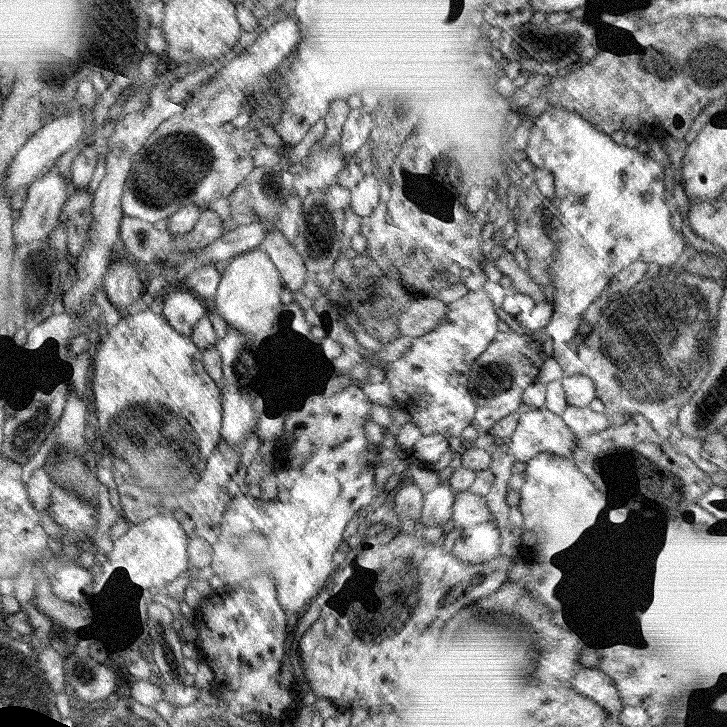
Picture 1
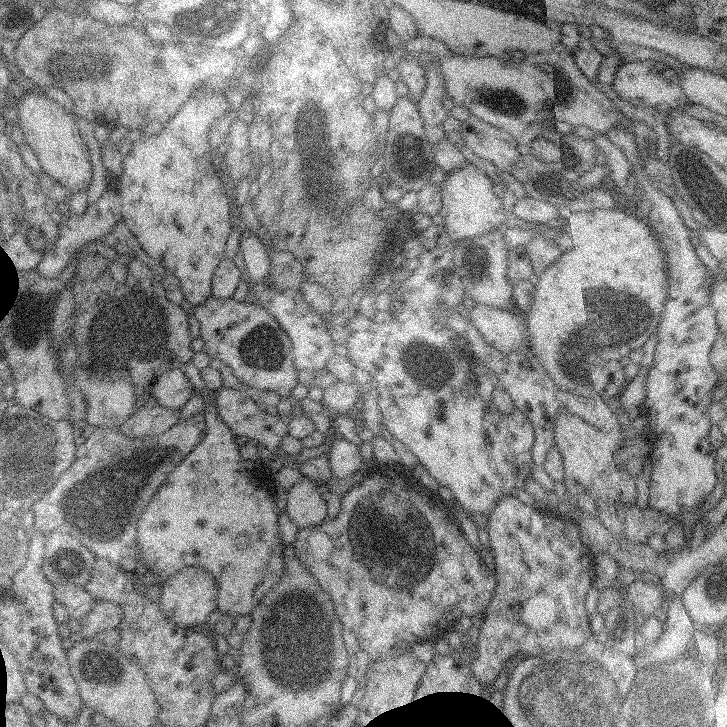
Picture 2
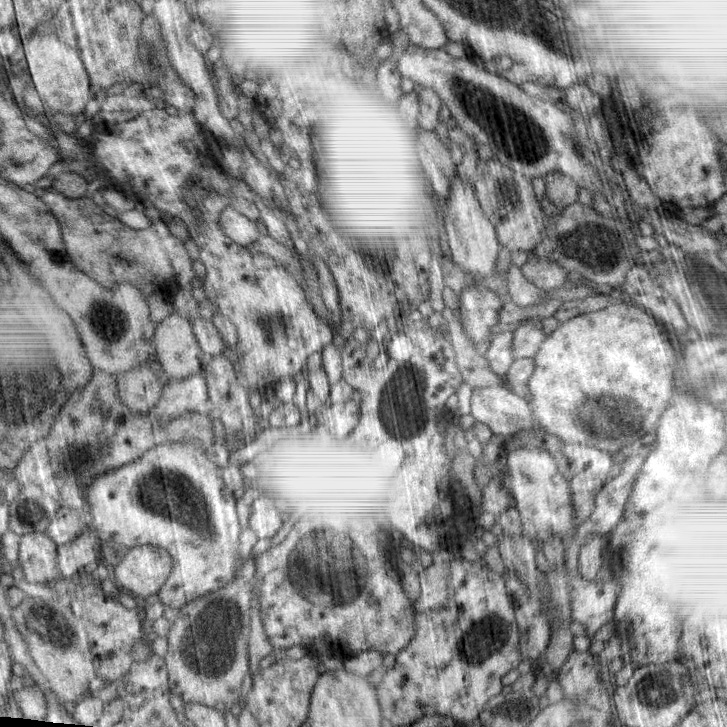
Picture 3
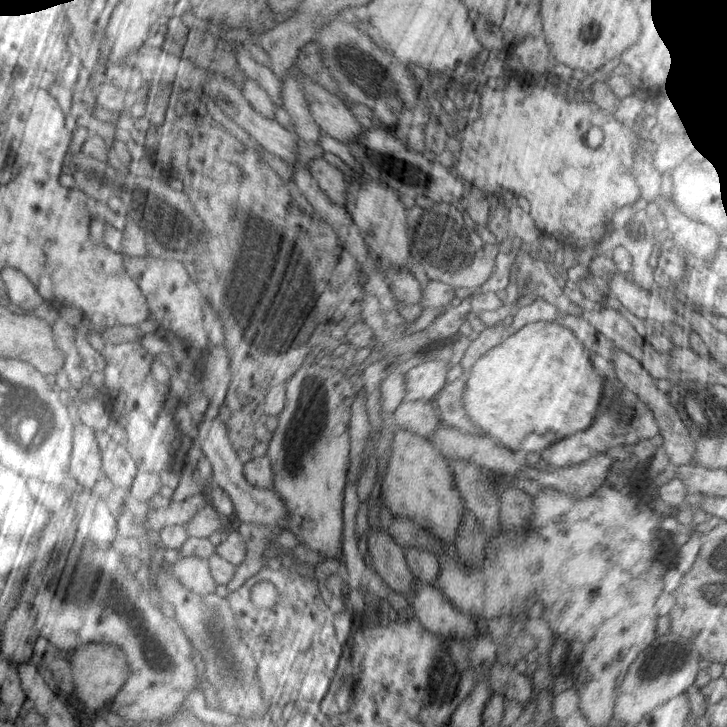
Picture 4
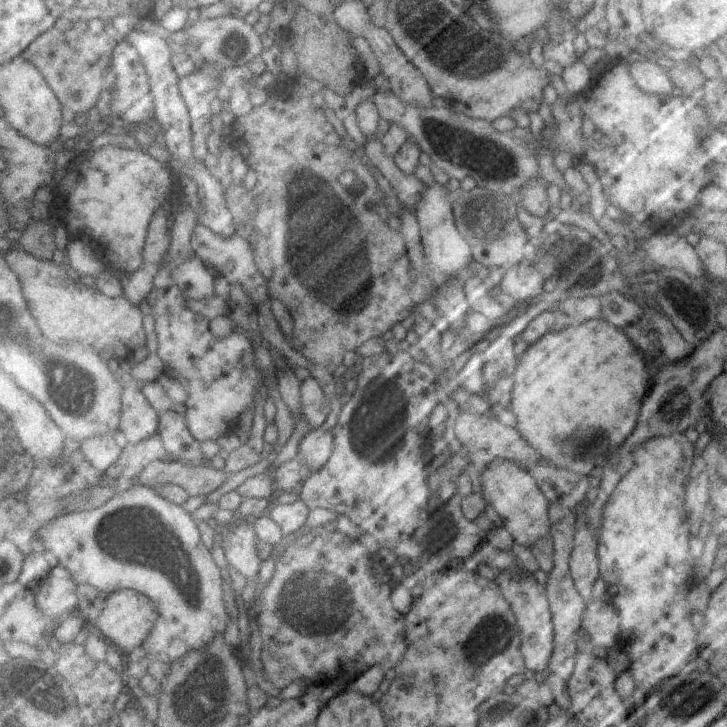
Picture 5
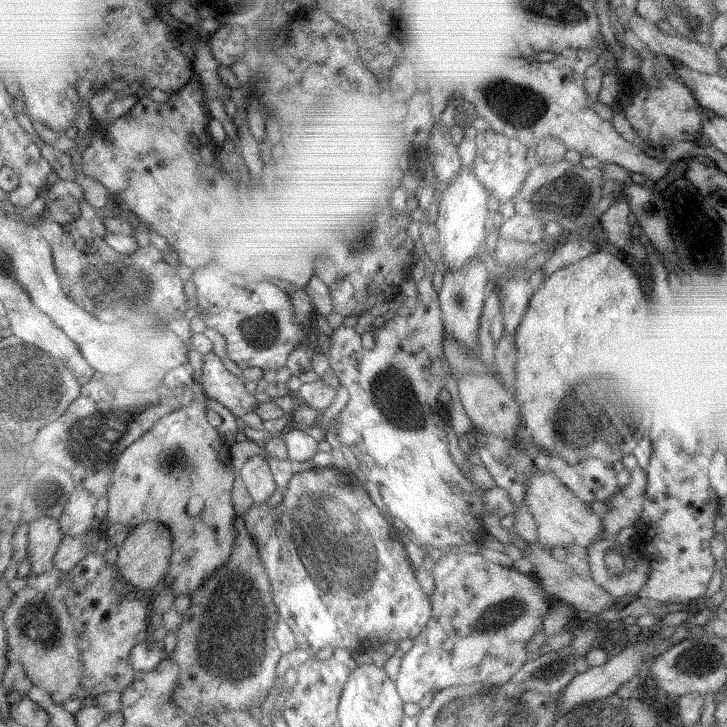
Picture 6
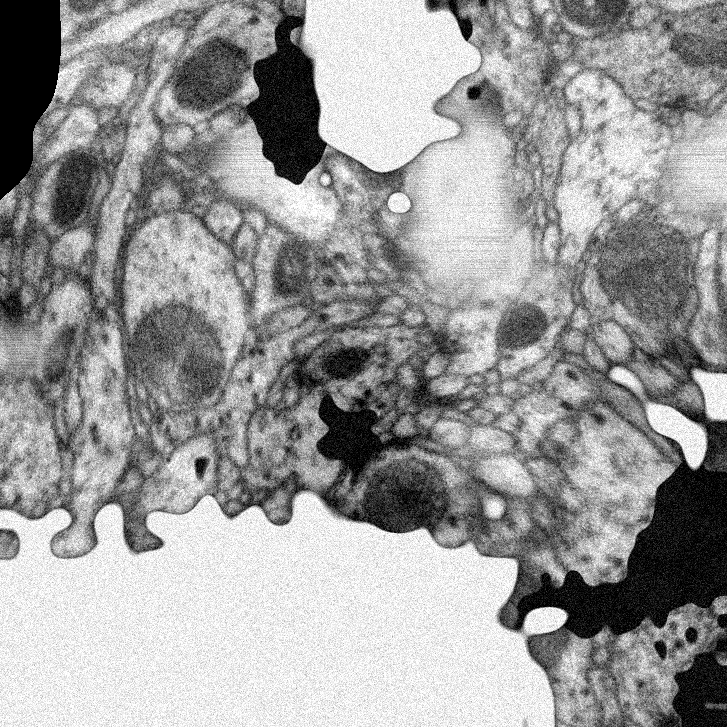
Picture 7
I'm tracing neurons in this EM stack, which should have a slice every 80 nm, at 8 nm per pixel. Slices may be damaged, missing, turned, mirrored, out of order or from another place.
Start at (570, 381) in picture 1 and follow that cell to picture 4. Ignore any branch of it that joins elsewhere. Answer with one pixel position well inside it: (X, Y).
(86, 468)

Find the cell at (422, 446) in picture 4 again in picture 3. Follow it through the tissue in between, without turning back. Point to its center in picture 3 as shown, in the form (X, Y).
(531, 476)

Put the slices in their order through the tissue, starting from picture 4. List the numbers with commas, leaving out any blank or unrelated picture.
4, 5, 3, 6, 2, 7, 1

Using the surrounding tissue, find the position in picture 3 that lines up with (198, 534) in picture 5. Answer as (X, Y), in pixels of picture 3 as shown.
(228, 493)

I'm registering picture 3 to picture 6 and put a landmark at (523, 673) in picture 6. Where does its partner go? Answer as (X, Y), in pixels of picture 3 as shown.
(499, 705)

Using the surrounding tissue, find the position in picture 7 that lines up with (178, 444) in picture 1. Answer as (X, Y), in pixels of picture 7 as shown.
(206, 354)

